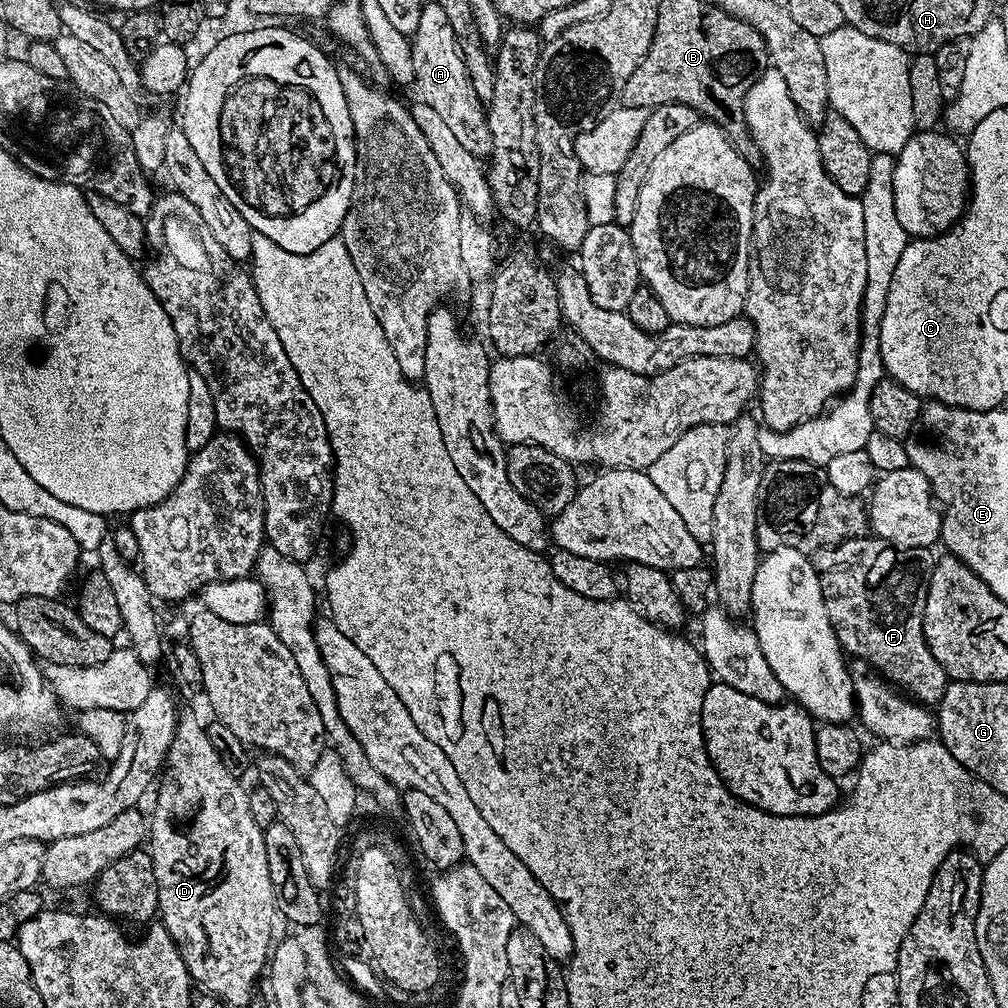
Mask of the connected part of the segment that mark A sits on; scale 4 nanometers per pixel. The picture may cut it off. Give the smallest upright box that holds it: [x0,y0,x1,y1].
[410,2,492,157]

